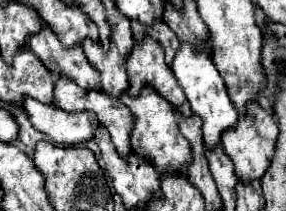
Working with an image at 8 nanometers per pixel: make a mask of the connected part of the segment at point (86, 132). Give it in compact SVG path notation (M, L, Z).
M31 97L25 99L25 111L33 127L53 139L61 147L75 147L91 141L99 125L91 113L65 113L63 109L43 105Z

